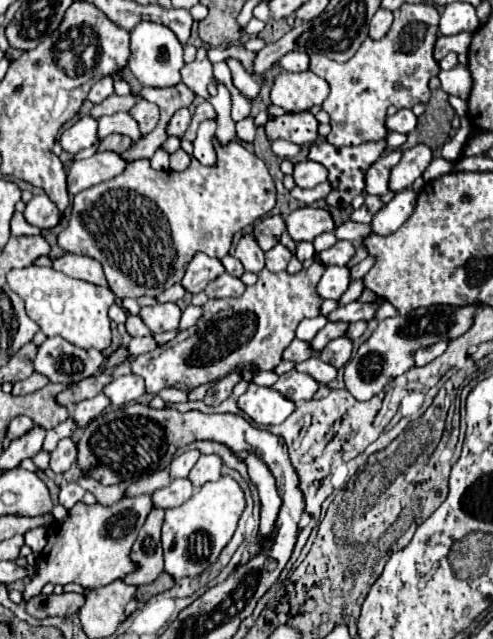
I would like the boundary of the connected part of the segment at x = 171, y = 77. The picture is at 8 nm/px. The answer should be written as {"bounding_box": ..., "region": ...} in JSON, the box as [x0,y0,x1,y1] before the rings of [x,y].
{"bounding_box":[127,22,185,88],"region":[[[141,22],[131,32],[131,58],[129,58],[127,66],[143,86],[151,86],[151,88],[175,86],[175,84],[181,82],[179,70],[185,66],[185,62],[183,62],[183,46],[173,36],[173,32],[169,32],[169,28],[165,28],[163,24]]]}

